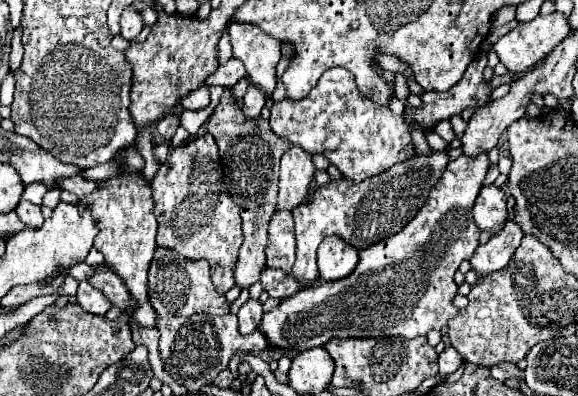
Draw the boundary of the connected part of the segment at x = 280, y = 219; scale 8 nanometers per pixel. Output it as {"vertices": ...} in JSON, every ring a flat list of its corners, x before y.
{"vertices":[[277,210,269,222,269,242,265,248,267,268,283,270,287,276,295,264,295,234,293,214,289,210]]}

